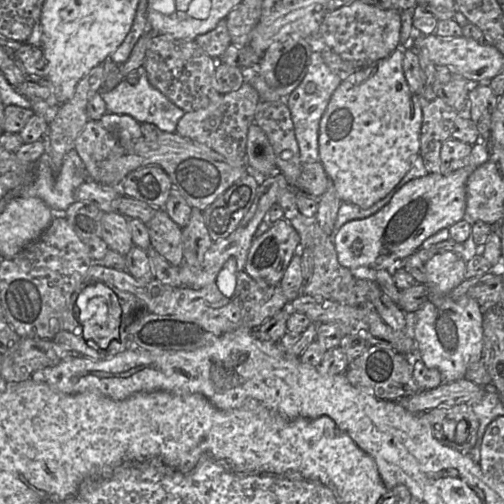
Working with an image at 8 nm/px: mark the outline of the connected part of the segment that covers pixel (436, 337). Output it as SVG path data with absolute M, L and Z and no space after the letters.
M453 252L437 253L424 263L428 296L414 312L414 340L417 343L419 359L426 367L440 372L442 381L449 383L465 377L468 367L482 358L483 309L468 296L458 300L450 297L451 291L465 280L466 261Z

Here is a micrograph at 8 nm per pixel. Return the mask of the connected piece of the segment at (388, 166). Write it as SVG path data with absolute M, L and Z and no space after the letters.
M400 46L388 57L359 68L332 94L321 118L319 161L342 202L368 209L411 169L420 152L422 109L403 72Z

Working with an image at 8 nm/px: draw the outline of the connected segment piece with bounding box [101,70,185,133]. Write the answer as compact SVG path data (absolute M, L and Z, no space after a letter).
M140 70L139 81L131 85L125 79L114 89L101 92L107 112L133 117L137 122L154 124L158 129L174 133L185 111L173 104L148 81Z

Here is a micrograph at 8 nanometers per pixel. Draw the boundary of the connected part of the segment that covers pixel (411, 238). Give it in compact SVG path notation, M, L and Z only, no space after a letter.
M484 141L472 145L469 163L449 175L431 174L413 179L399 189L375 214L346 222L333 236L338 262L352 272L387 269L391 275L424 240L443 228L463 220L466 210L466 182L472 172L491 158Z

